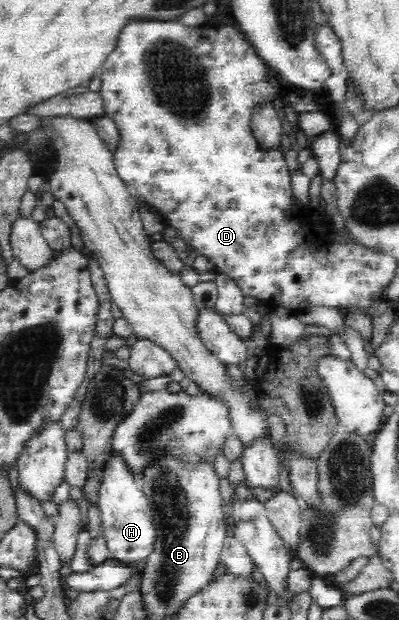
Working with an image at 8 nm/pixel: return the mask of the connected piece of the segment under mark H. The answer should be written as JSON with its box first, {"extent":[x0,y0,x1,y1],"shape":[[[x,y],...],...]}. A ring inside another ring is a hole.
{"extent":[97,451,156,565],"shape":[[[111,451],[111,455],[105,459],[105,465],[101,467],[97,506],[110,558],[120,563],[142,565],[153,553],[156,528],[138,476],[129,469],[123,456],[114,451]]]}

